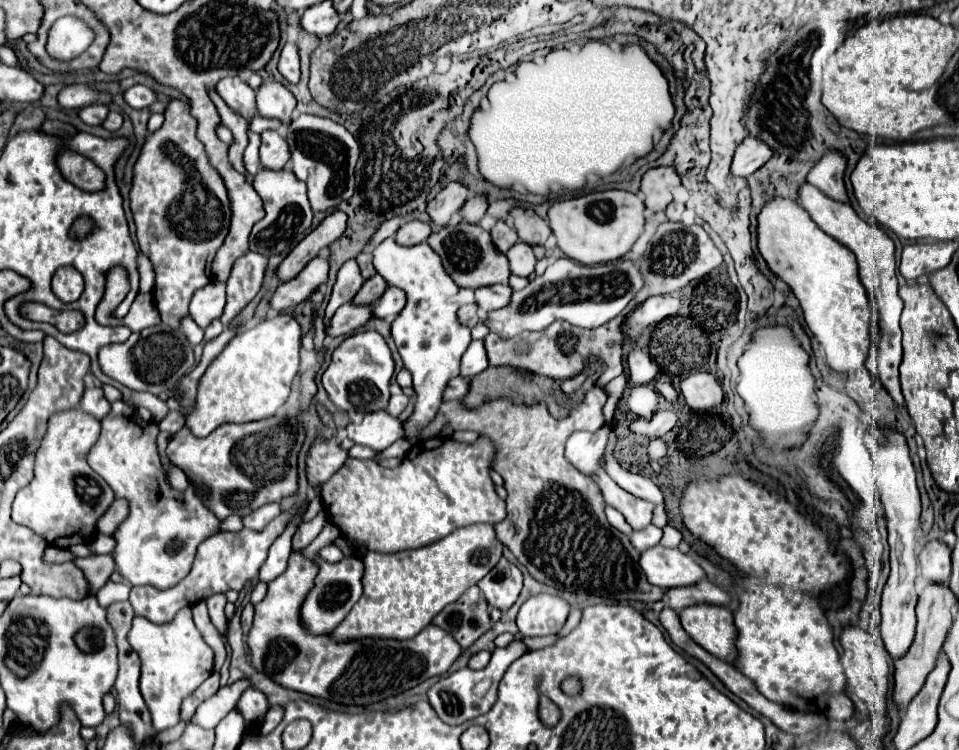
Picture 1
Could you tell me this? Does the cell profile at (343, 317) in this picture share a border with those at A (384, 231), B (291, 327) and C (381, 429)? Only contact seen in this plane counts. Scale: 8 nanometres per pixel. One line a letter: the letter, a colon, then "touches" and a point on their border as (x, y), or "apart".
A: apart
B: apart
C: apart

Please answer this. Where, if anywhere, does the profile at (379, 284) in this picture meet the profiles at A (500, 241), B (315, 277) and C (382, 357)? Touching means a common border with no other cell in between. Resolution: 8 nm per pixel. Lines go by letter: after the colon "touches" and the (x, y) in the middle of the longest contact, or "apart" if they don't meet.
A: apart
B: apart
C: apart

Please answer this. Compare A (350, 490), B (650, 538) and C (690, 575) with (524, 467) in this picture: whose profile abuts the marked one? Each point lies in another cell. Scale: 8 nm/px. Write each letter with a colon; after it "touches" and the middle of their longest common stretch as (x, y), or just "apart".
A: touches (493, 448)
B: touches (633, 545)
C: touches (645, 575)

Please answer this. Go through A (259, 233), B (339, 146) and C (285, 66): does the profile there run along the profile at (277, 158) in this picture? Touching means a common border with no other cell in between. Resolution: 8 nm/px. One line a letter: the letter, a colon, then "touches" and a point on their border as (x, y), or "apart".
A: touches (275, 170)
B: touches (289, 149)
C: apart

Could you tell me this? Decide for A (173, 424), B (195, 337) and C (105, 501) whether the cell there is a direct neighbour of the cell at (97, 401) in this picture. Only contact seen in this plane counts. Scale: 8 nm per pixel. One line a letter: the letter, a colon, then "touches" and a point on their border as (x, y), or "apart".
A: apart
B: apart
C: touches (89, 414)

